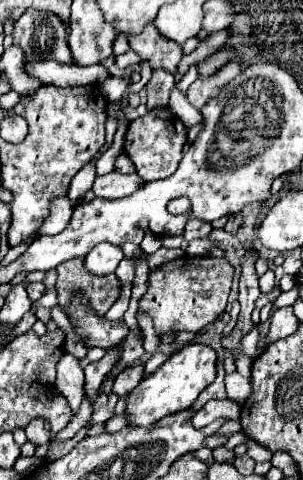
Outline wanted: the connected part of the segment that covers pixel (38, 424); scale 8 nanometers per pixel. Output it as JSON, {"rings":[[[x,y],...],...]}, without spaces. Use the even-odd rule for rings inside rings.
{"rings":[[[35,419],[35,423],[29,423],[25,427],[25,433],[27,433],[27,439],[33,441],[35,445],[45,445],[45,443],[49,443],[49,437],[51,437],[43,419]]]}

